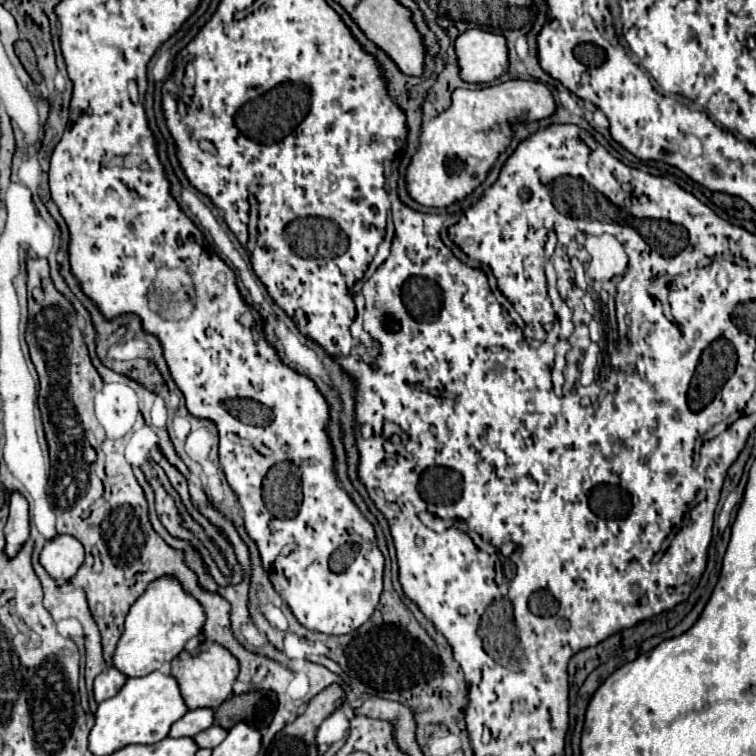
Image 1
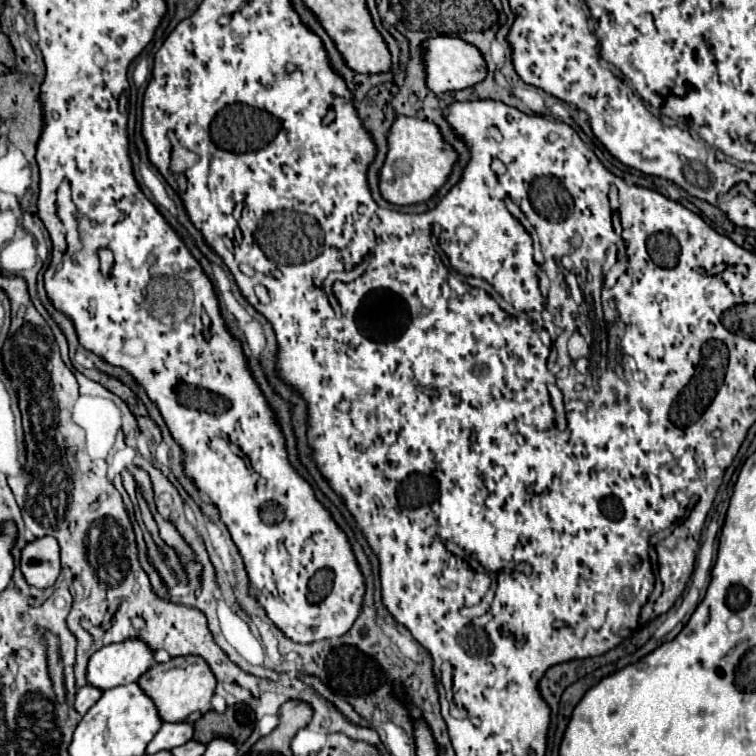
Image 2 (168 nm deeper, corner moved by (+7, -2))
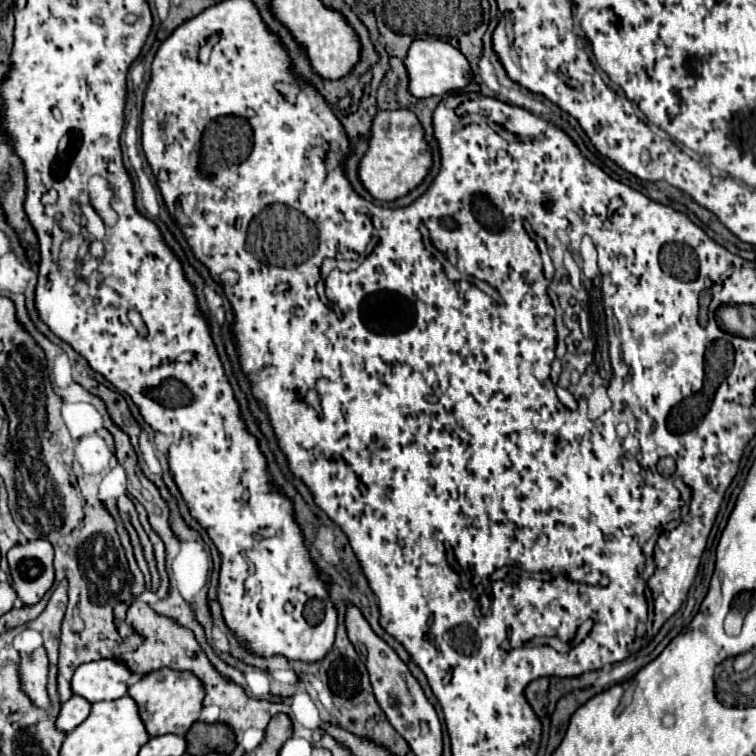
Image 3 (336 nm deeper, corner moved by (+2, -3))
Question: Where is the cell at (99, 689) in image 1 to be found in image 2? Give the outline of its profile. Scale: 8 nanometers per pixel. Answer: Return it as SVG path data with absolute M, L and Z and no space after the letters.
M86 685L86 687L80 687L78 693L76 693L76 701L74 701L74 709L80 713L80 715L86 715L86 711L100 699L100 691Z

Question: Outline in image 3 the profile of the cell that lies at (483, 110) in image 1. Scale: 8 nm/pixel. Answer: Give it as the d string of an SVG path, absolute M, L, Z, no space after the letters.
M393 110L393 112L377 112L373 122L373 134L369 142L369 152L363 156L359 164L359 178L363 186L371 192L373 198L381 202L397 200L417 188L429 168L433 166L431 146L425 138L425 128L411 110Z

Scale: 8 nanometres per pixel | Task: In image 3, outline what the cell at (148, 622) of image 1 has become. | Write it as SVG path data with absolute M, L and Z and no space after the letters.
M101 658L81 664L71 680L73 694L87 698L91 704L101 700L115 700L127 694L127 682L133 676L123 660Z

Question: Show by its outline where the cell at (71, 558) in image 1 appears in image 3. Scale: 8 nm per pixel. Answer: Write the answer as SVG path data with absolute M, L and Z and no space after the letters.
M33 540L17 544L7 554L11 568L11 586L23 604L39 602L55 582L53 546L49 540Z

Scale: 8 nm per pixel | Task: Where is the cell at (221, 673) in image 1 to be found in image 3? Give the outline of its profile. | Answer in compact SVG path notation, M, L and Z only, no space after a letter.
M161 668L145 674L141 680L129 686L129 694L139 702L139 714L147 726L149 736L159 734L179 734L185 736L193 722L199 720L203 710L205 688L203 682L193 672L179 672L171 668Z

